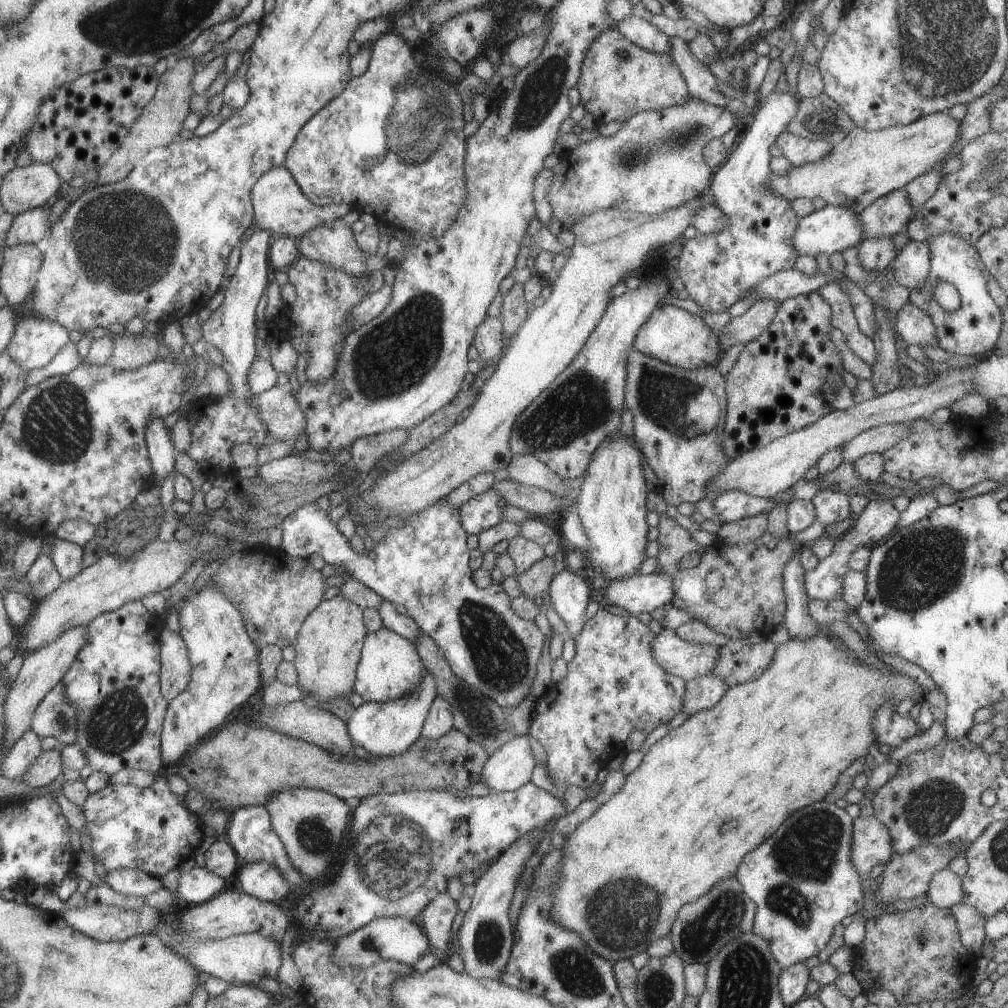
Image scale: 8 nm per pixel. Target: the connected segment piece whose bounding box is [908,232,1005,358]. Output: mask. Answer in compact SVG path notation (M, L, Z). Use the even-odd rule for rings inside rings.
M939 232L937 236L931 236L927 240L927 246L930 254L929 276L923 282L923 286L910 289L908 301L921 312L927 313L935 326L935 338L937 338L937 345L940 348L954 355L987 358L999 338L1001 322L1005 318L1005 314L987 292L985 278L987 278L988 272L975 247L963 242L959 236L951 234L951 232ZM939 283L953 284L957 289L960 294L958 313L945 312L937 304L934 296L931 296L931 288L935 288L935 284Z

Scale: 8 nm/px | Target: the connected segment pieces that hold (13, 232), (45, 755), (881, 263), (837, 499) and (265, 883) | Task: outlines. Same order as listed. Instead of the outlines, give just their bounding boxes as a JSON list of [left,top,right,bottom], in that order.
[[4,207,52,247],[22,749,62,788],[855,236,897,272],[811,489,852,526],[237,862,290,902]]

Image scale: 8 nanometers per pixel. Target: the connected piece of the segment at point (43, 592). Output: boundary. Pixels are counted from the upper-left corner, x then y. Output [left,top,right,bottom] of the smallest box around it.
[25,555,61,601]

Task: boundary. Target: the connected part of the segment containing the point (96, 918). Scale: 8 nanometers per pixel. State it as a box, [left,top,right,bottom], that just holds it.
[59,902,164,943]

